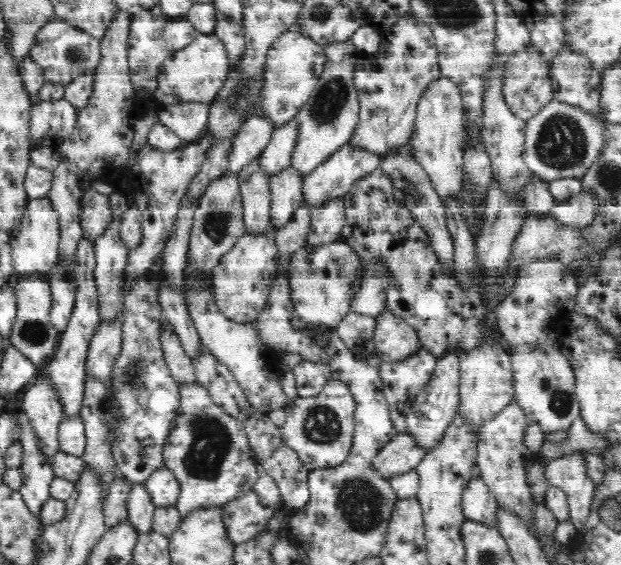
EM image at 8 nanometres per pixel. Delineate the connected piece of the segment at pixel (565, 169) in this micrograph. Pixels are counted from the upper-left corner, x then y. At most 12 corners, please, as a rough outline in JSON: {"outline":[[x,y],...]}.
{"outline":[[555,99],[526,121],[523,161],[582,179],[605,147],[594,115]]}

